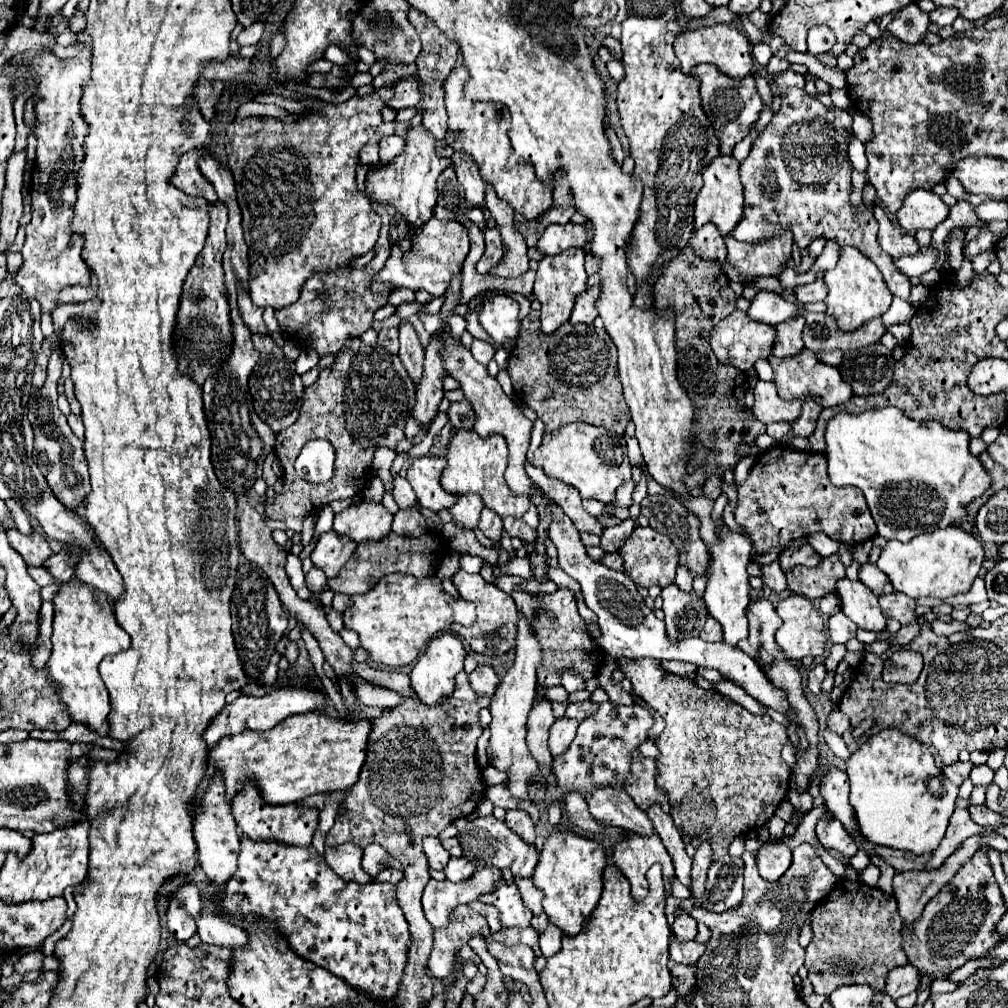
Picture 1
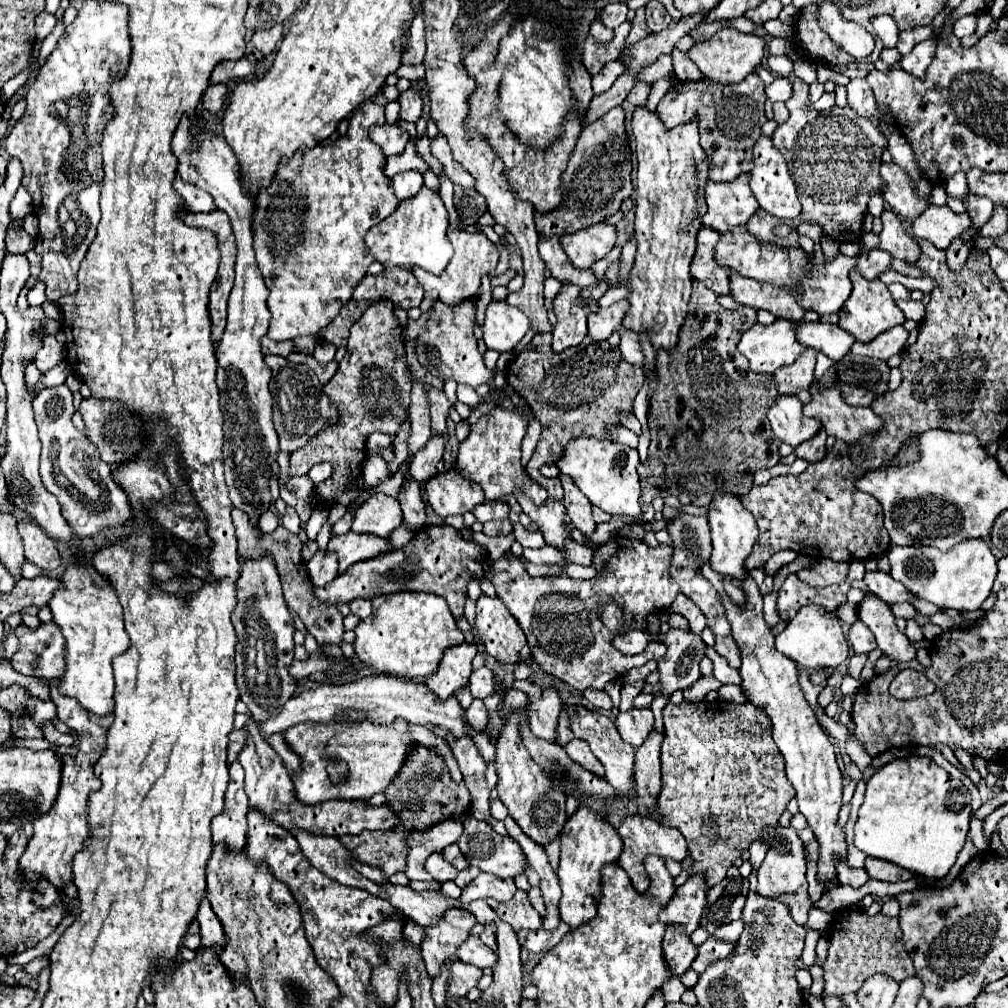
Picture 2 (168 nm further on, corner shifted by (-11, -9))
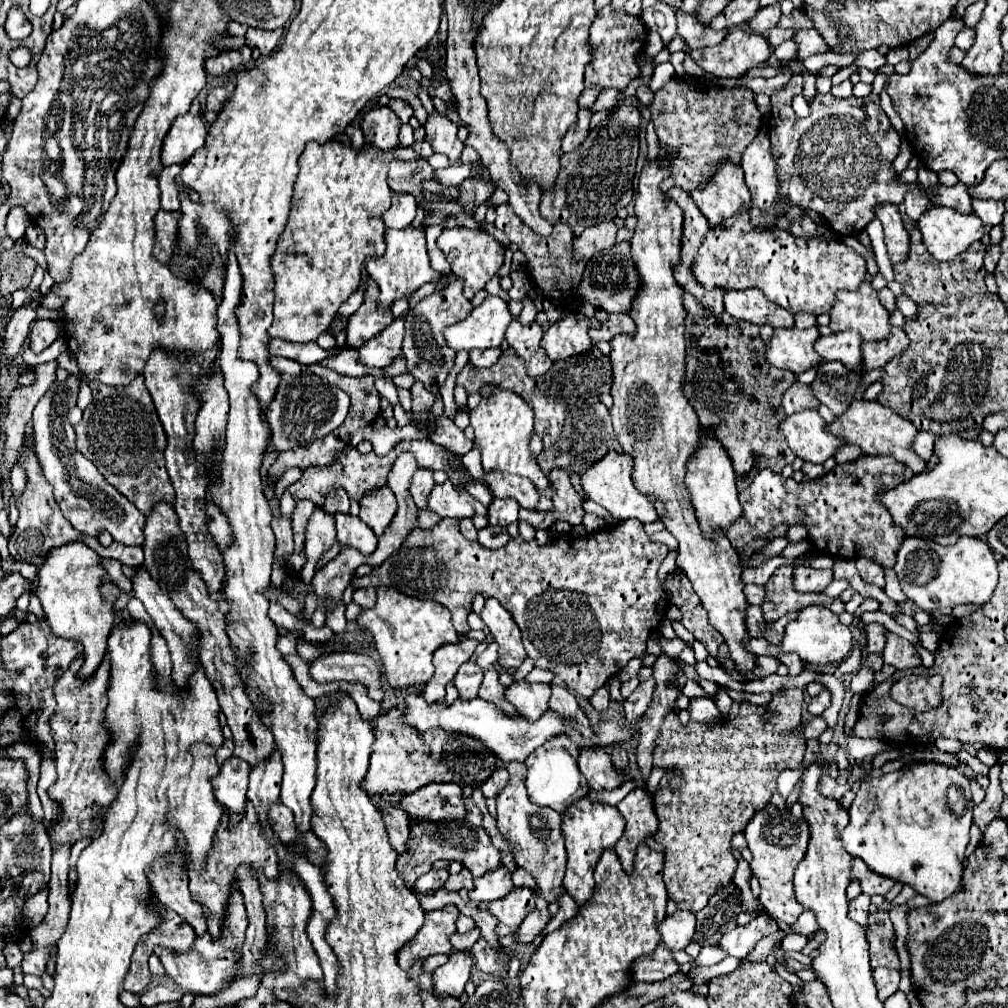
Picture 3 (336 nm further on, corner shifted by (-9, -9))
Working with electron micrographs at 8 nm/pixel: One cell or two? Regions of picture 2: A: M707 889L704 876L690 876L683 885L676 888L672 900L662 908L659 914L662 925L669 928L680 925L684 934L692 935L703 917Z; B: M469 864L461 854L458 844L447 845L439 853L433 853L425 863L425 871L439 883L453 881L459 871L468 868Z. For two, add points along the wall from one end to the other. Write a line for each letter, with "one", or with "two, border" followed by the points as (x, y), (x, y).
A: one
B: two, border (441, 852), (441, 855), (458, 872)

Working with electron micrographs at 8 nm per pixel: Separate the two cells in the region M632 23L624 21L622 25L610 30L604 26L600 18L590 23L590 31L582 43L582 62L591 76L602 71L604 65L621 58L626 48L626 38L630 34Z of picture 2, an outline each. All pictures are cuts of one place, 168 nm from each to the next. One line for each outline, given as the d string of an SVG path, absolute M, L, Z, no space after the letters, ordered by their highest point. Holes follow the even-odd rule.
M596 18L592 21L592 23L590 23L589 33L591 33L596 40L601 42L611 41L613 37L613 30L610 30L609 27L604 26L600 18Z
M624 21L622 25L613 30L611 41L601 42L596 40L591 33L586 35L582 43L582 62L591 76L597 75L602 71L604 65L610 61L621 58L622 52L626 48L626 38L630 34L632 23Z

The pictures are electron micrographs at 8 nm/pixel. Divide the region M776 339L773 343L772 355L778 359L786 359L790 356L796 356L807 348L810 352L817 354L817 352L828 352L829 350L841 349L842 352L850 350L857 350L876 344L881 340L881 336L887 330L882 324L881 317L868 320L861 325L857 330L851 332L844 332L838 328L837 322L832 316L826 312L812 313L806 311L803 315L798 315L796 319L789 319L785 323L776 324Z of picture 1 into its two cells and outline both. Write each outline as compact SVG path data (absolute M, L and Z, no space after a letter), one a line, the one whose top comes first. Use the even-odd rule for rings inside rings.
M806 311L803 315L806 318L802 333L804 348L814 354L836 349L841 349L844 353L861 349L879 342L887 330L882 324L881 317L868 320L857 330L844 332L838 328L834 318L826 312Z
M798 315L796 319L789 319L785 323L776 324L774 326L776 339L771 354L778 359L786 359L802 352L804 350L802 333L805 324L804 315Z

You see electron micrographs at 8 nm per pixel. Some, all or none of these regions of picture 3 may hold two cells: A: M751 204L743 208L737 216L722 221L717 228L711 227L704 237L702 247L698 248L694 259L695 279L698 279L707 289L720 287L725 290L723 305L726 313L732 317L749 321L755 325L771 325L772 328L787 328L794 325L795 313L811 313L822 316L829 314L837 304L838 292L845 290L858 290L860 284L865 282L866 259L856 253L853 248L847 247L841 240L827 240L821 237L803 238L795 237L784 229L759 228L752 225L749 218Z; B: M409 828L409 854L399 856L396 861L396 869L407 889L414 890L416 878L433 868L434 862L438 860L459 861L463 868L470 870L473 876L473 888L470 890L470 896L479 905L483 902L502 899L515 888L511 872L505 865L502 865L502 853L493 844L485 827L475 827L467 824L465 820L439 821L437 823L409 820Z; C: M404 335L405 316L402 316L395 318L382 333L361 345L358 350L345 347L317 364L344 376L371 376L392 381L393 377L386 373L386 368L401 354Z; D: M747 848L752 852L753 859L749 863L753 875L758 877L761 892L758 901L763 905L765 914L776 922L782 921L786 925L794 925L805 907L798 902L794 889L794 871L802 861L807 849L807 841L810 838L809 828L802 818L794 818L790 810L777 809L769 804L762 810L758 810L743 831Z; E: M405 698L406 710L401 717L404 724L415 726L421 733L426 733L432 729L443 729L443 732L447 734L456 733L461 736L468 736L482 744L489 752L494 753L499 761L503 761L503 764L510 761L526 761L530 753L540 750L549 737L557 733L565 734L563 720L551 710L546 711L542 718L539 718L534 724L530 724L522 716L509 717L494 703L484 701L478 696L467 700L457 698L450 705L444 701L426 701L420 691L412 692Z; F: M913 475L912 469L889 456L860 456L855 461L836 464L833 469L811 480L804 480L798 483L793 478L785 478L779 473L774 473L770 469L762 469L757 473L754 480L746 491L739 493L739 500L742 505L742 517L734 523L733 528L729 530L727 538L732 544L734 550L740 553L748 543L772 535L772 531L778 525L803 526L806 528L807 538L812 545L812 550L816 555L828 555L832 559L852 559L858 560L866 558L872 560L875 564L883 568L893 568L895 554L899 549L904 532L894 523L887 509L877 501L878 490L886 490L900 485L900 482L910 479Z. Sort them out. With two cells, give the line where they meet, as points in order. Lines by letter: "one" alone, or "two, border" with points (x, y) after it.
A: two, border (725, 290), (745, 289), (755, 286), (770, 300), (793, 314)
B: two, border (501, 864), (492, 871), (473, 878)
C: two, border (358, 350), (358, 357), (363, 362), (371, 366), (385, 368)
D: one
E: one
F: one

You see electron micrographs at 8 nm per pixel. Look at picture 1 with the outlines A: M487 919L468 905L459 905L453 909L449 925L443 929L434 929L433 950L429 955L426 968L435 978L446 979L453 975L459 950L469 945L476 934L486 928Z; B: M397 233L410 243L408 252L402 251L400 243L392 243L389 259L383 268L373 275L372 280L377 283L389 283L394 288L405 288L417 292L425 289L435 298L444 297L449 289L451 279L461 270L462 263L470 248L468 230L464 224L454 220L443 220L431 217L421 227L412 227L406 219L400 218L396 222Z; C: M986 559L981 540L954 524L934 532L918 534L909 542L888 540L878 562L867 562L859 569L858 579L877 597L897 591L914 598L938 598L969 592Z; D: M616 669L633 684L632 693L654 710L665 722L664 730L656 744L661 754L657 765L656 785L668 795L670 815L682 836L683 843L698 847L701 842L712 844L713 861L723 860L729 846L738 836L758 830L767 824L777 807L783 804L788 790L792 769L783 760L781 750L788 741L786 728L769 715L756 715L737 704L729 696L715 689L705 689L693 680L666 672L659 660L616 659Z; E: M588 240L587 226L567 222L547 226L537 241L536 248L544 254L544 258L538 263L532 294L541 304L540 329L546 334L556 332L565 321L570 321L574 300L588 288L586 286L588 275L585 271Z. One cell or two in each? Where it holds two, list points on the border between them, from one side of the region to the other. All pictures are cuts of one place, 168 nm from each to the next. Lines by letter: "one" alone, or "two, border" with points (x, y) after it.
A: one
B: one
C: two, border (876, 563), (888, 578), (894, 590)
D: one
E: two, border (585, 248), (572, 246), (555, 255), (544, 256)

